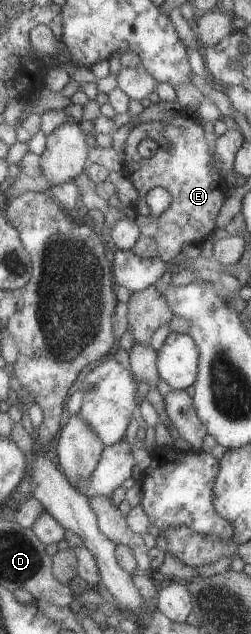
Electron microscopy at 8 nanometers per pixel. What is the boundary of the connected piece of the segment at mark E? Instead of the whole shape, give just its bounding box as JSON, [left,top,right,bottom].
[119,112,228,263]

